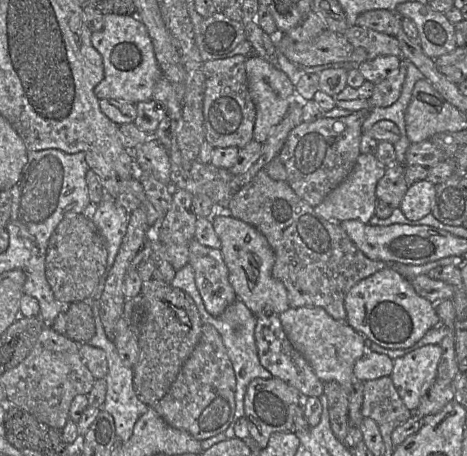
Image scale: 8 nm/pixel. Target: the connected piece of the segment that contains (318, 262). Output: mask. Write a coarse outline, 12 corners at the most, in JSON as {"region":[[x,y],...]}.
{"region":[[261,169],[229,202],[266,237],[292,308],[346,322],[367,258]]}

